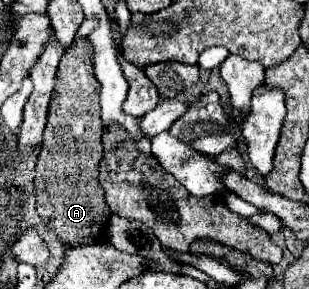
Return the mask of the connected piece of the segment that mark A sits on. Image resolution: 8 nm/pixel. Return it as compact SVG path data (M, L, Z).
M78 38L74 44L64 52L58 72L56 72L56 86L52 92L50 108L48 108L48 122L44 128L42 150L36 162L36 212L44 220L44 224L56 232L58 240L66 248L76 248L82 244L96 244L106 242L106 224L110 216L110 208L104 200L104 190L98 184L98 162L102 158L102 118L100 118L100 82L92 70L94 48L88 38Z

